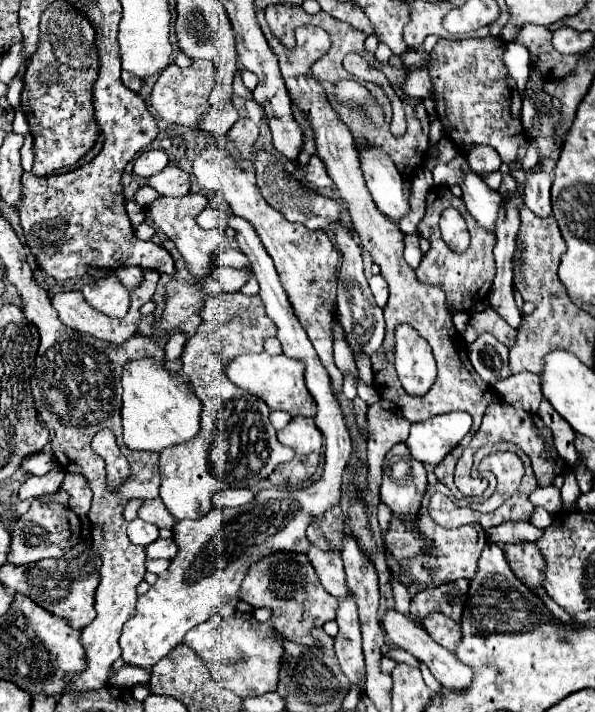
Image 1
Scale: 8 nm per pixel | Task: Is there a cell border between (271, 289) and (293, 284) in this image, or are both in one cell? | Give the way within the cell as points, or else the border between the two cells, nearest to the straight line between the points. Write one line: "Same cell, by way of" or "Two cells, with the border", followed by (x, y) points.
Two cells, with the border (266, 250), (266, 253), (272, 258), (275, 270), (278, 272), (280, 283), (286, 292), (291, 310), (294, 312), (295, 318), (298, 318), (300, 324)

